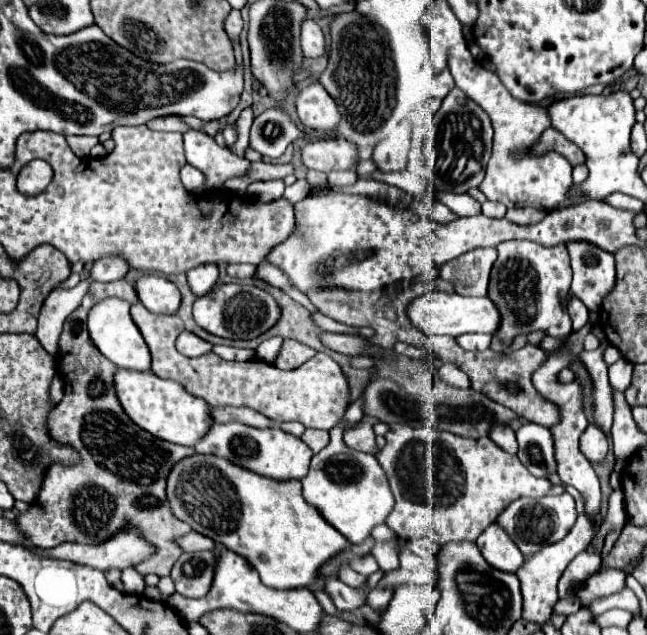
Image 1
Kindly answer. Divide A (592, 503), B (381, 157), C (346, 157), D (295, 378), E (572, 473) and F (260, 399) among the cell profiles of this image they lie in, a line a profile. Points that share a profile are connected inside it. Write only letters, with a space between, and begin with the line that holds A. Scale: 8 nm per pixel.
A E
B
C
D F

